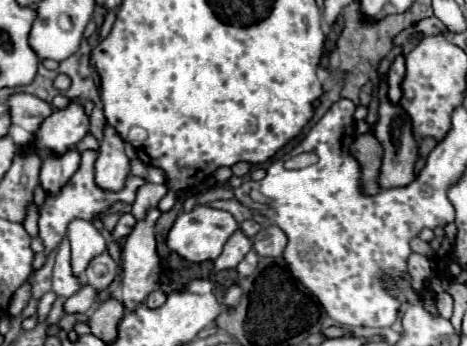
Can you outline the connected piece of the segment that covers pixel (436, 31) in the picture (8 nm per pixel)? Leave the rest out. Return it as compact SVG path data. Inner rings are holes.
M428 17L428 19L422 19L420 23L416 23L416 29L422 31L424 35L440 35L440 33L448 33L448 29L440 23L440 19L436 17Z

